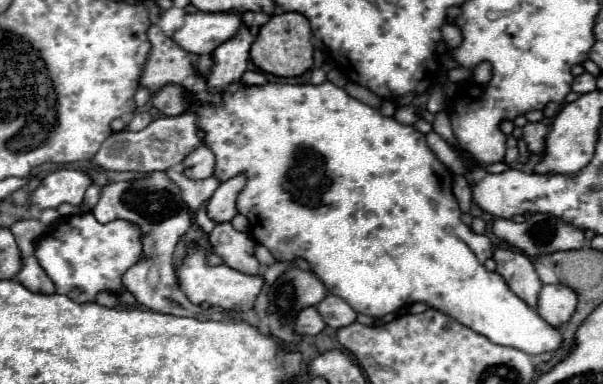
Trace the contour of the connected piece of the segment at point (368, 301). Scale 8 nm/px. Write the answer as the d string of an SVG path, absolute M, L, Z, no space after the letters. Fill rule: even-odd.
M152 25L148 29L148 41L150 41L152 47L150 47L150 53L148 53L148 59L146 59L146 65L144 65L144 71L140 75L140 83L138 85L150 89L152 95L156 91L160 91L160 87L170 85L170 83L182 87L184 95L190 99L190 105L188 105L186 113L194 113L196 115L196 129L204 131L204 143L212 149L212 153L216 157L214 175L222 183L228 181L230 177L240 175L240 173L246 175L246 185L238 193L238 199L236 199L238 213L242 213L250 221L250 225L254 225L254 227L250 227L252 237L258 243L262 243L278 261L288 261L290 263L296 257L306 259L312 265L312 269L318 275L318 279L326 285L328 293L336 295L336 297L342 297L356 313L364 313L364 315L372 315L372 317L384 317L386 313L392 313L396 309L410 307L412 303L424 301L430 307L440 309L446 315L452 315L458 323L474 329L476 333L488 337L494 343L516 347L516 349L522 349L524 353L530 353L530 355L544 353L544 351L556 351L560 347L562 335L554 327L546 325L546 321L542 321L542 317L538 317L538 313L534 309L530 309L522 299L518 299L508 289L508 285L502 281L502 277L498 277L498 273L490 273L490 271L484 269L482 263L492 257L494 243L486 235L478 235L468 225L462 223L460 217L461 210L454 193L452 193L452 173L448 173L448 169L434 157L434 153L426 145L424 135L418 133L412 125L400 125L396 119L384 117L378 109L374 109L374 107L370 107L370 105L366 105L366 103L350 97L344 89L332 85L330 81L324 81L322 85L288 85L288 83L244 85L244 83L238 81L238 83L230 83L224 91L212 91L208 87L208 75L210 75L210 69L214 65L210 55L192 55L192 53L186 53L170 37L166 37L160 31L160 27L156 27L156 25Z

